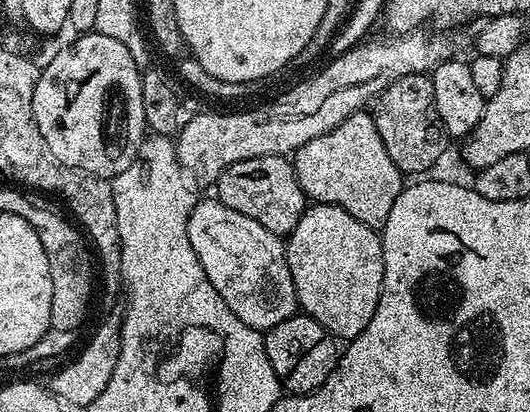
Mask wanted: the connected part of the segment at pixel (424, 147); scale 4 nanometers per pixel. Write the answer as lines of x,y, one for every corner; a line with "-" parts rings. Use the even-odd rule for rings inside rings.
430,74
403,75
390,83
379,94
379,98
374,100
373,114
377,133
381,133
381,141
385,141
385,150
389,157
393,157
393,165
397,165
397,169
404,173
430,172
427,170
443,155
443,139
445,140
439,114
435,111
433,81

